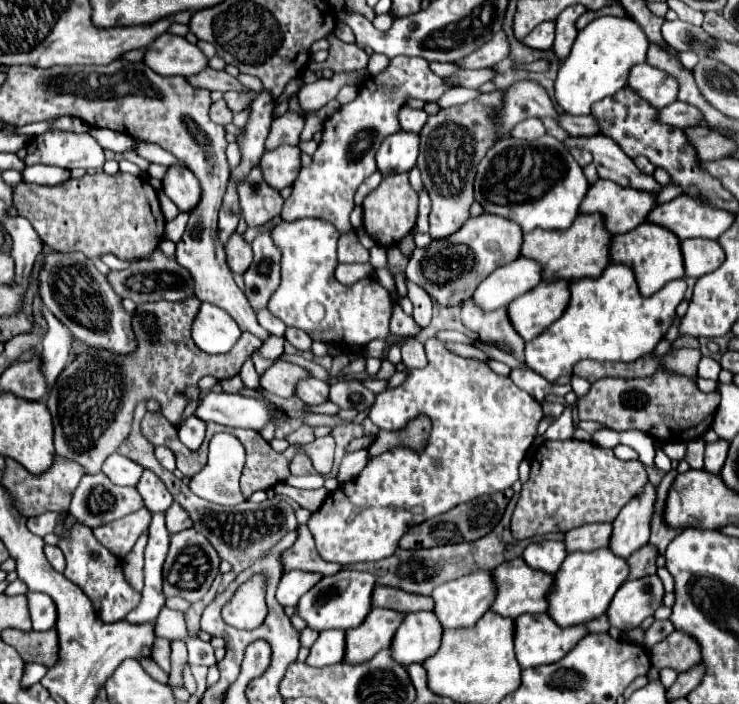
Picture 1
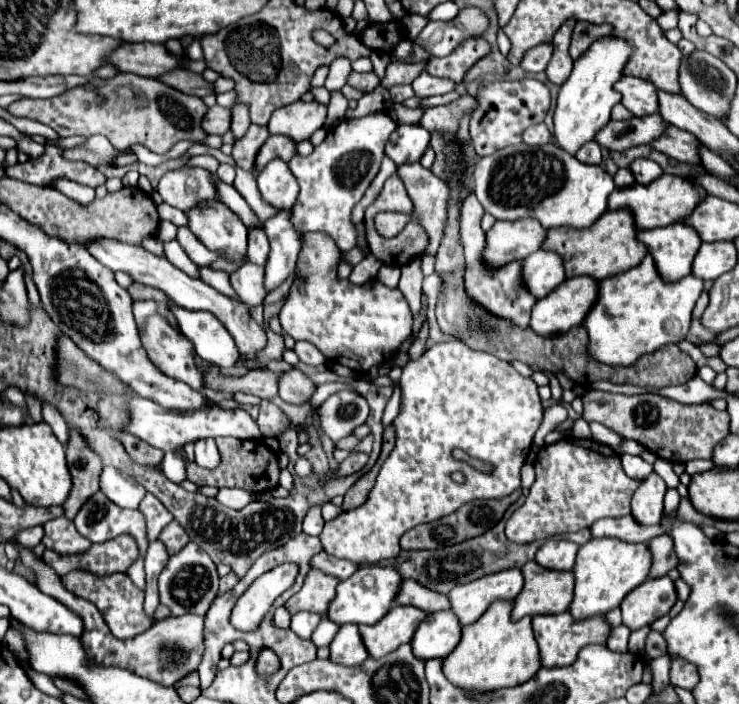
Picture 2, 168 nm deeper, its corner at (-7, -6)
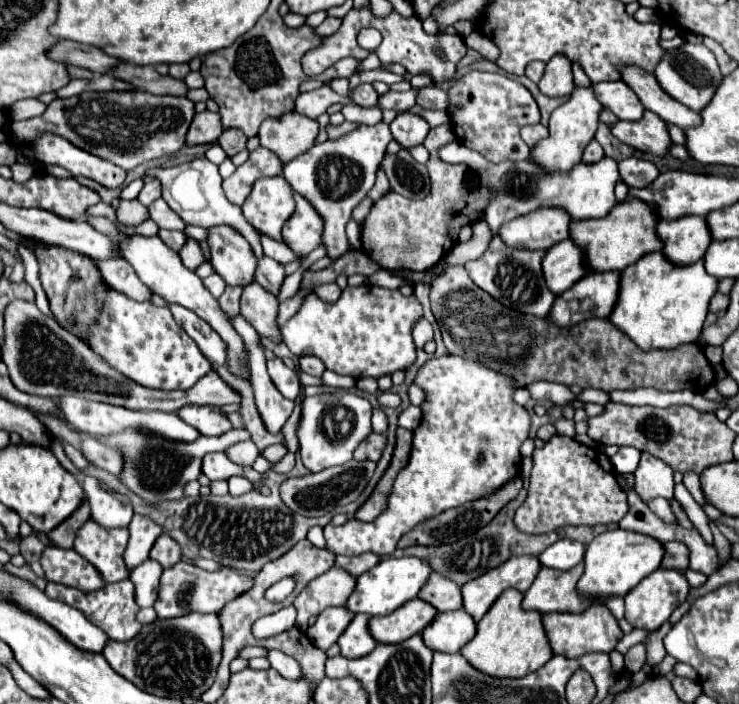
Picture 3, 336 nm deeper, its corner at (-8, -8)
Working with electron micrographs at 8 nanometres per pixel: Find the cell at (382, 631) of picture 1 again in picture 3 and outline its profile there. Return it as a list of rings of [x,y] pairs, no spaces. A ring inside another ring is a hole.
[[[415,598],[395,610],[391,616],[375,616],[369,620],[369,632],[379,644],[399,644],[419,634],[433,618],[437,610]]]

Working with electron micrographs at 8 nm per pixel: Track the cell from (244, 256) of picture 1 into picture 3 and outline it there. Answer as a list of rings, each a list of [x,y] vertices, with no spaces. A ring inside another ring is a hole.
[[[251,282],[243,286],[241,294],[241,314],[255,326],[255,330],[261,336],[271,338],[273,342],[281,340],[281,332],[275,324],[279,302],[275,300],[275,294],[271,296],[269,290],[265,290],[261,284]]]

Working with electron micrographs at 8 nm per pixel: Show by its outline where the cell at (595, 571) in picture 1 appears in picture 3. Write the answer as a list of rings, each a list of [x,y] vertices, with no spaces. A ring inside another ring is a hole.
[[[621,528],[607,530],[587,546],[583,558],[583,576],[577,582],[577,592],[583,600],[603,602],[609,596],[625,596],[643,578],[659,568],[663,558],[663,546],[649,536],[639,536],[637,532],[623,532]]]

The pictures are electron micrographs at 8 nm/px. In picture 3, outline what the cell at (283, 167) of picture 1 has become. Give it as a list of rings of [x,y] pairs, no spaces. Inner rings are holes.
[[[283,176],[261,178],[253,184],[253,190],[241,208],[261,234],[281,240],[281,226],[295,210],[293,190]]]

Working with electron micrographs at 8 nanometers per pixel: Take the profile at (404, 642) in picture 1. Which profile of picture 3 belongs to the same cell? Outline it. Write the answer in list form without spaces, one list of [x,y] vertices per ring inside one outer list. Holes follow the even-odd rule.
[[[455,610],[455,612],[443,612],[437,614],[431,624],[423,630],[423,642],[427,648],[435,652],[459,652],[473,636],[475,636],[475,622],[467,612]]]

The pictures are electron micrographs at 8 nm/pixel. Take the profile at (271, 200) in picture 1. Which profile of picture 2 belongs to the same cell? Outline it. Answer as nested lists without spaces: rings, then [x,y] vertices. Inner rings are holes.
[[[254,228],[248,232],[248,260],[258,264],[258,266],[266,266],[266,258],[268,258],[268,238],[266,232],[262,228]]]

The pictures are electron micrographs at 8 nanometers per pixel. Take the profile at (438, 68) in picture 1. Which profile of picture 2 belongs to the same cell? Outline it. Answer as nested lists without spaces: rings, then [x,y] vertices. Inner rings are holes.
[[[426,61],[418,64],[390,64],[386,68],[386,78],[382,80],[382,86],[390,88],[394,84],[412,84],[412,80],[424,70],[426,64]]]

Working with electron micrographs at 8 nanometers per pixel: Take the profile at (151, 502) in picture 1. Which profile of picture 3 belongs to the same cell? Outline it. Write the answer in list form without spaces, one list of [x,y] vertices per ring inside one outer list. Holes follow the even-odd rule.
[[[135,514],[129,524],[129,530],[131,536],[125,550],[125,560],[127,560],[127,568],[135,568],[145,558],[149,558],[149,552],[155,540],[159,538],[159,534],[163,532],[163,528],[159,528],[159,524],[155,524],[149,516]]]

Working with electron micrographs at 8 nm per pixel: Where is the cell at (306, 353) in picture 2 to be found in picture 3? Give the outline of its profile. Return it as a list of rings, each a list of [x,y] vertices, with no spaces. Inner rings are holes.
[[[299,356],[299,368],[303,372],[311,374],[311,376],[319,376],[321,378],[321,374],[325,370],[325,364],[315,356]]]

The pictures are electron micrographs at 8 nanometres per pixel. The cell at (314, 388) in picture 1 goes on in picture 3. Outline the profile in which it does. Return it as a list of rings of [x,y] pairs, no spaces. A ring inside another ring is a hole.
[[[279,358],[269,360],[267,370],[269,370],[269,376],[271,376],[273,384],[279,388],[279,392],[289,400],[297,400],[297,396],[301,392],[301,382],[297,378],[297,372],[289,370]]]

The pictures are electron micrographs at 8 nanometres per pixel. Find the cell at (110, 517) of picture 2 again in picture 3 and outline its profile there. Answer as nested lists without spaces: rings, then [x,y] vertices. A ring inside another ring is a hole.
[[[89,518],[83,528],[79,528],[73,550],[87,558],[107,582],[121,582],[131,574],[123,560],[127,540],[129,528],[103,528]]]

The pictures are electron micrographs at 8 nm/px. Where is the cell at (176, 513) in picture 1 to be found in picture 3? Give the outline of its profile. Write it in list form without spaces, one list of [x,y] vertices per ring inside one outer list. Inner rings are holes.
[[[165,532],[157,538],[157,542],[151,548],[151,558],[157,560],[163,568],[175,566],[181,560],[181,556],[183,556],[181,554],[181,546]]]

